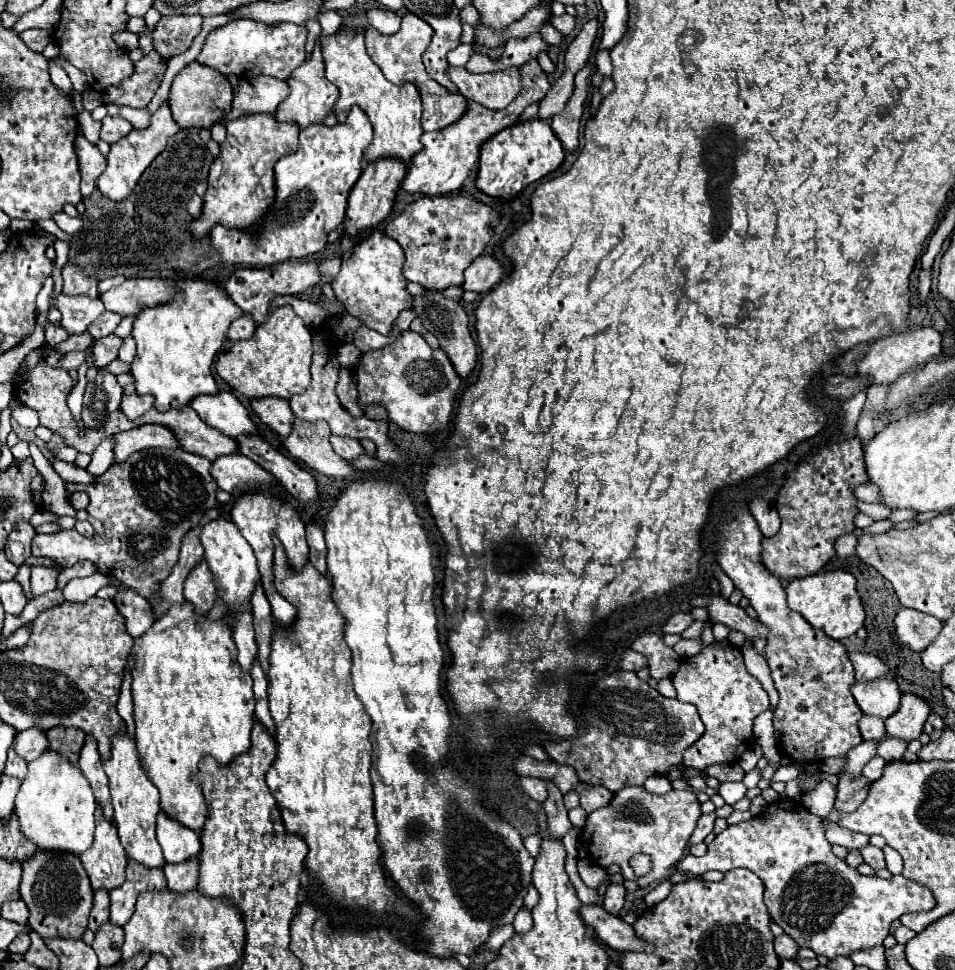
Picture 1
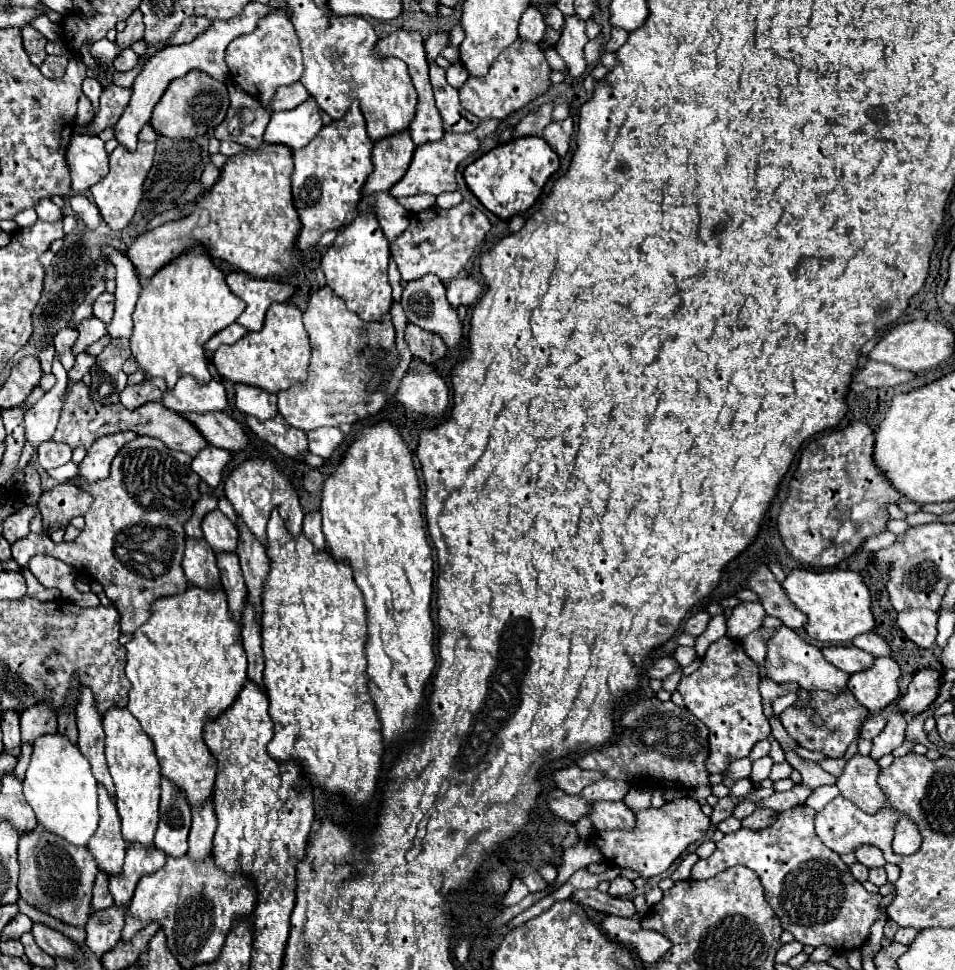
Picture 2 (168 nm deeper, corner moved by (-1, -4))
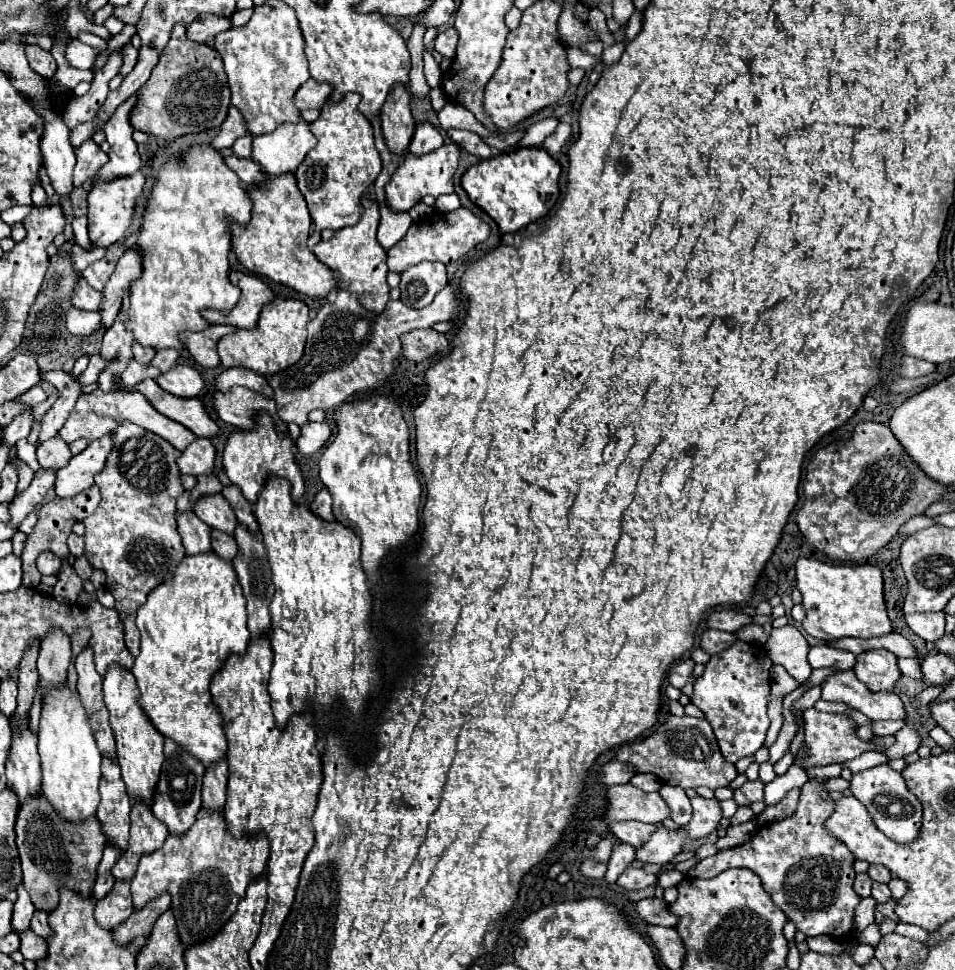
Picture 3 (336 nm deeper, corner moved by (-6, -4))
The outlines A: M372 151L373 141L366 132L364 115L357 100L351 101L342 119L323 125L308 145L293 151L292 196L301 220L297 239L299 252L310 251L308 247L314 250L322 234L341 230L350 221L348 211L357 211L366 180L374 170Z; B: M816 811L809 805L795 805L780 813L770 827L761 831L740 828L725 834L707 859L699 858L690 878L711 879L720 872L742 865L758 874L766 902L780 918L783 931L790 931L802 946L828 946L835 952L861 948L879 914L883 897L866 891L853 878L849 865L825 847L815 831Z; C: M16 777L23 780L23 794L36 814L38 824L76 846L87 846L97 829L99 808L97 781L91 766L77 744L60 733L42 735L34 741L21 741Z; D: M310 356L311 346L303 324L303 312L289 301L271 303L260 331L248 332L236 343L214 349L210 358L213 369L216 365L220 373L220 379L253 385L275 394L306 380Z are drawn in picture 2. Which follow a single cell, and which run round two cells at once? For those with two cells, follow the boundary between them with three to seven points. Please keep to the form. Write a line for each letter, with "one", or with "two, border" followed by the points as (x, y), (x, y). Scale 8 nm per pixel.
A: one
B: one
C: two, border (33, 744), (29, 762), (23, 780)
D: one

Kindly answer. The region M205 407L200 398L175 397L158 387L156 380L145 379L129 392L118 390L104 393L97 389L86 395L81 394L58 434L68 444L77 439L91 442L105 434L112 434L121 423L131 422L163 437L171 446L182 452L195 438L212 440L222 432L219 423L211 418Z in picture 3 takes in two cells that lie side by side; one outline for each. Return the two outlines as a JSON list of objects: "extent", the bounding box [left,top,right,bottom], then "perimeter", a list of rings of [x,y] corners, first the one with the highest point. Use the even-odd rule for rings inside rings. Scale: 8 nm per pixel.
[{"extent":[134,379,222,440],"perimeter":[[[145,379],[134,390],[145,395],[159,413],[185,425],[196,438],[212,440],[222,432],[219,423],[211,418],[200,398],[182,399],[170,395],[158,387],[154,379]]]},{"extent":[58,389,196,452],"perimeter":[[[101,389],[79,396],[73,411],[69,414],[69,418],[66,419],[63,427],[59,429],[58,434],[68,444],[72,443],[72,441],[77,441],[77,439],[87,439],[91,442],[100,439],[105,434],[112,434],[114,429],[117,429],[121,423],[126,422],[134,423],[142,429],[156,433],[156,435],[163,437],[171,446],[181,452],[196,438],[195,434],[187,429],[185,425],[177,423],[173,419],[169,419],[169,417],[159,413],[142,393],[138,393],[135,390],[129,392],[118,390],[104,393]]]}]

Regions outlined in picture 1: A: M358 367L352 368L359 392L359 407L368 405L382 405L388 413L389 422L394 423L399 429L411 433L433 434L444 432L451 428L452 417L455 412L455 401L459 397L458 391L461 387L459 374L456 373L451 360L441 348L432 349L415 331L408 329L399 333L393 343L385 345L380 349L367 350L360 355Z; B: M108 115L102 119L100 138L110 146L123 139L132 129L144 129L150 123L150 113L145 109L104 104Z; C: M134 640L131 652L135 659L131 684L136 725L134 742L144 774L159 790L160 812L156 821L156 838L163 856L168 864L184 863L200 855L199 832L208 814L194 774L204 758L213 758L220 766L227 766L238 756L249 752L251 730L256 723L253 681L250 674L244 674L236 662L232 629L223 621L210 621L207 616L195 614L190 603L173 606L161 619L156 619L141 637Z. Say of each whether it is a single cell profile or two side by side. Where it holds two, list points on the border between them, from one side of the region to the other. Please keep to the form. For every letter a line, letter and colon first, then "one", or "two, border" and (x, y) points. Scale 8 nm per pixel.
A: one
B: two, border (108, 114), (125, 118), (134, 128)
C: two, border (160, 811), (173, 821), (187, 826), (198, 833)

